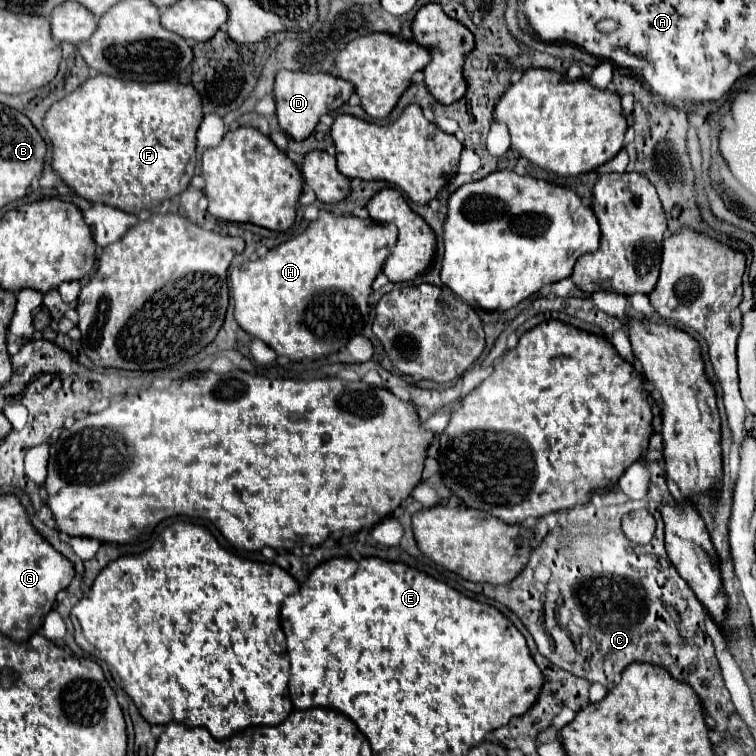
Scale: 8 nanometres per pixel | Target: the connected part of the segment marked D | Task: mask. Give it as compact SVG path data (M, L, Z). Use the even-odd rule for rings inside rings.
M288 69L278 71L274 83L278 123L284 133L288 133L296 141L302 141L314 131L320 115L342 107L352 97L352 93L354 93L354 85L350 81L342 77L334 77L330 73L302 73Z

